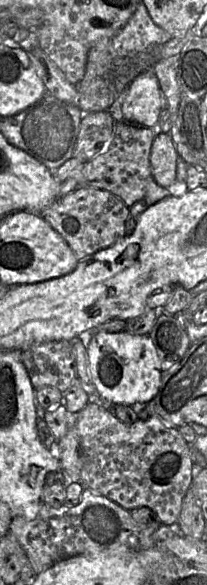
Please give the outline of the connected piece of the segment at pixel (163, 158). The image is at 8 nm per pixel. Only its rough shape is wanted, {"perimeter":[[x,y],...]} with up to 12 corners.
{"perimeter":[[158,134],[150,165],[159,186],[177,181],[179,154],[172,137]]}

